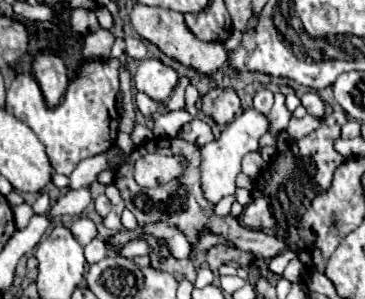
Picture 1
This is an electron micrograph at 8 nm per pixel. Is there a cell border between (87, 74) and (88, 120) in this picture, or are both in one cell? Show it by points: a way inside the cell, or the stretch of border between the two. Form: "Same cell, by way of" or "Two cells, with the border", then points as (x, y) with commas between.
Same cell, by way of (80, 98)

